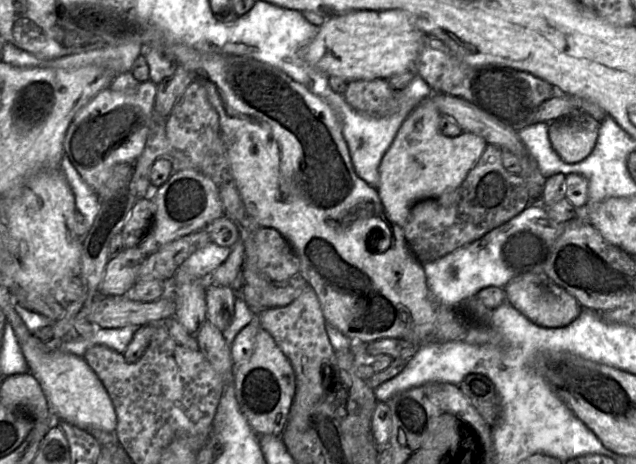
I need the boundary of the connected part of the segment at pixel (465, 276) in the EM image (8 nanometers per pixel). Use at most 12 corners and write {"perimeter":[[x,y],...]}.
{"perimeter":[[540,201],[423,264],[456,307],[486,287],[543,274],[569,223]]}

